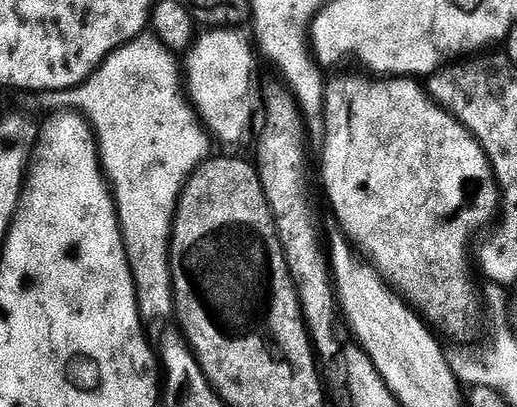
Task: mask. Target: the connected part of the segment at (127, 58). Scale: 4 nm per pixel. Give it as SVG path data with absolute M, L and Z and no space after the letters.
M140 35L129 44L113 50L82 85L76 85L69 93L70 108L82 114L93 130L101 168L113 190L127 261L139 261L135 255L143 251L161 253L169 248L179 194L183 192L187 178L209 157L208 134L194 108L185 100L181 88L181 65L175 60L176 54L167 49L158 37Z

